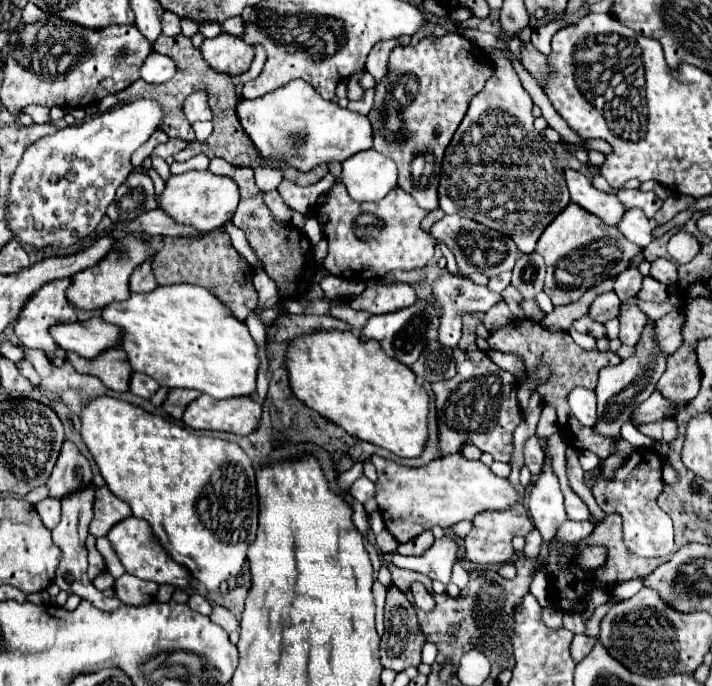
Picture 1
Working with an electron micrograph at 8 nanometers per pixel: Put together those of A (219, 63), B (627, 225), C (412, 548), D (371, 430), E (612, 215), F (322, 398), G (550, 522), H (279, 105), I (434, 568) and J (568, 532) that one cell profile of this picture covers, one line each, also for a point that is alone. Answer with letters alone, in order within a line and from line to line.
A
B
C
D F
E
G
H
I
J

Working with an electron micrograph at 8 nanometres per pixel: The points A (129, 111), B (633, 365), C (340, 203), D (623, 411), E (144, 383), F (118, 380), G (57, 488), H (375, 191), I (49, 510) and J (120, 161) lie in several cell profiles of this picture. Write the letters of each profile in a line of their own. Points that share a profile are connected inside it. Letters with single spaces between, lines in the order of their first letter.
A J
B D
C
E
F
G
H
I

